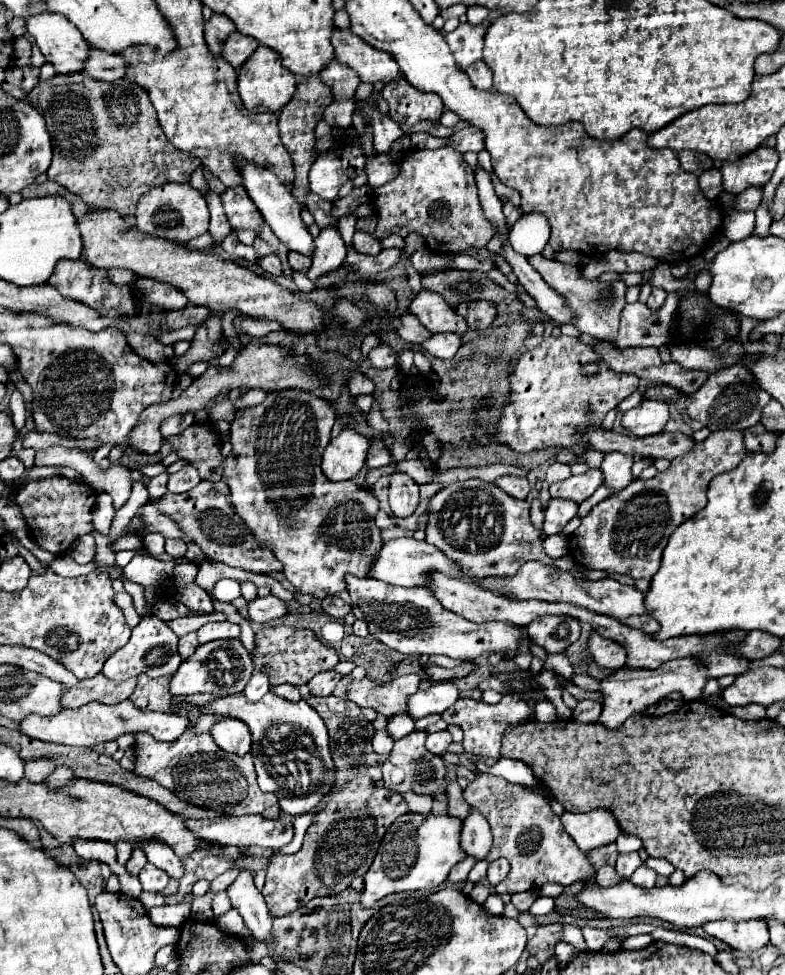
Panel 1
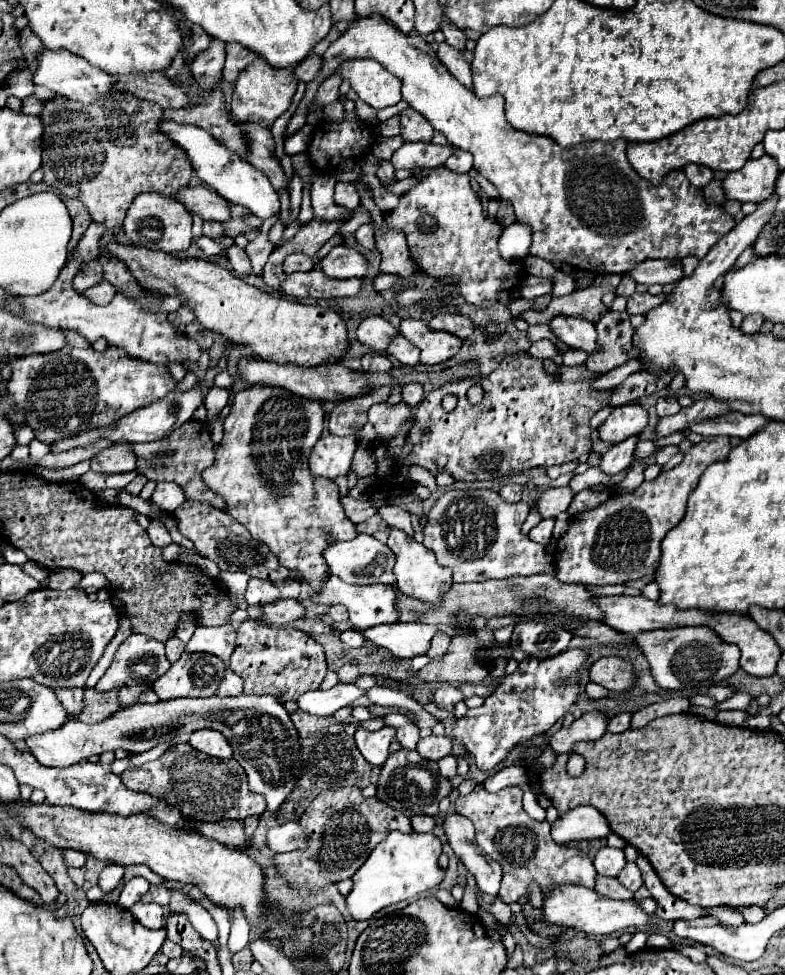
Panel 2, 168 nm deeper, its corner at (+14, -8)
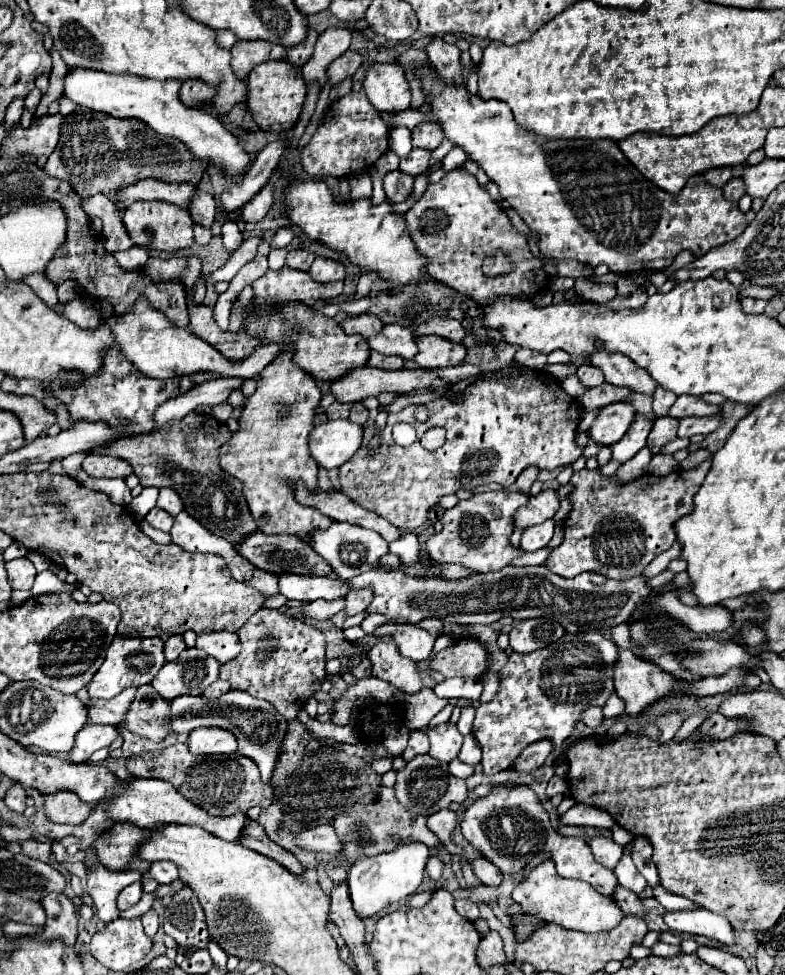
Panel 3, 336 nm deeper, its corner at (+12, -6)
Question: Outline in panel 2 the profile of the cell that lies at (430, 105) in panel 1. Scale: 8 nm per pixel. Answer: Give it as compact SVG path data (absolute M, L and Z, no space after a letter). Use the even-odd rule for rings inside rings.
M407 108L399 116L401 116L403 142L431 142L435 130L419 112L415 112L413 108Z

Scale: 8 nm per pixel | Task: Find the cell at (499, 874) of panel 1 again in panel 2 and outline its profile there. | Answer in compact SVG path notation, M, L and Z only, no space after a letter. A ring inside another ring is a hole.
M449 814L445 818L443 828L447 834L449 846L455 850L457 858L465 864L465 868L475 876L477 888L485 894L495 896L501 884L501 866L477 848L473 822L461 814Z

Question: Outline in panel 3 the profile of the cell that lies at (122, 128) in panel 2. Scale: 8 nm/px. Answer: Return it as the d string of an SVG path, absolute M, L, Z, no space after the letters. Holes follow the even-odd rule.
M79 106L79 110L63 118L59 144L49 156L45 172L69 182L81 198L105 194L109 200L119 202L119 192L125 186L145 178L197 184L205 166L203 162L195 162L179 140L155 134L137 118L111 118L109 114Z

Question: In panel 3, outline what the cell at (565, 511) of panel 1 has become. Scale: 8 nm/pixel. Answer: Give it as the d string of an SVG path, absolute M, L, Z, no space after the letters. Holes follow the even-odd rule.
M547 520L543 524L537 524L537 526L529 526L525 532L523 532L523 538L521 538L521 546L523 550L527 552L535 552L543 546L549 544L549 540L553 538L553 520Z

